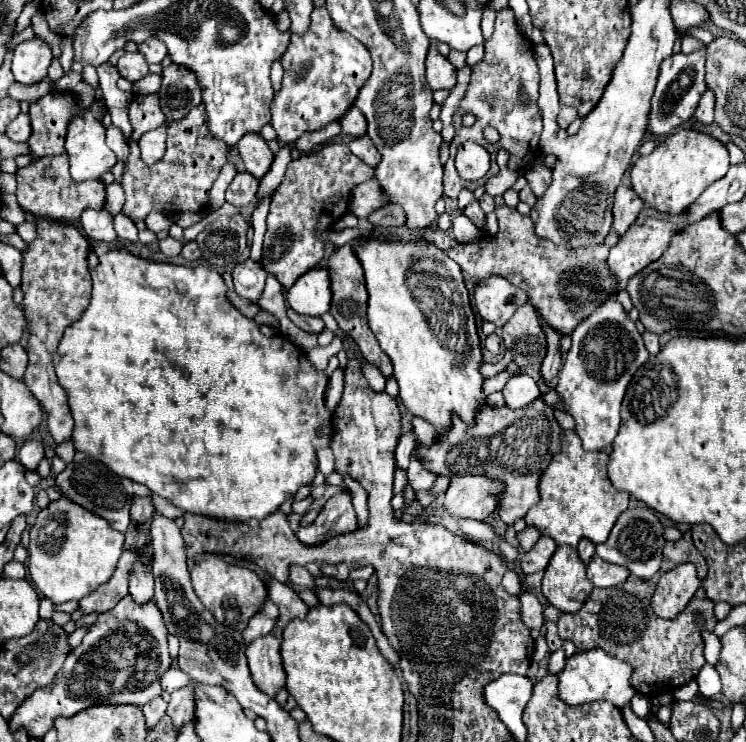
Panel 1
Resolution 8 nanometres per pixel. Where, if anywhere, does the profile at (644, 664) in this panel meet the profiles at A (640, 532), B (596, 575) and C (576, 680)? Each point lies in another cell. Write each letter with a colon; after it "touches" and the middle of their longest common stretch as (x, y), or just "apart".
A: touches (640, 577)
B: touches (613, 586)
C: touches (617, 659)

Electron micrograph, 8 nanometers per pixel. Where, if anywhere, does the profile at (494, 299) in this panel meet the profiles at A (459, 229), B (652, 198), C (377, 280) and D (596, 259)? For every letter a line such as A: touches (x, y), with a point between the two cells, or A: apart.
A: apart
B: apart
C: touches (473, 307)
D: touches (509, 281)

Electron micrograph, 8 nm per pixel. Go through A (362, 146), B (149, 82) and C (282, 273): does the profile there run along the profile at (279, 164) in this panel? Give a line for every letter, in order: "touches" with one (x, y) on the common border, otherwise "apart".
A: apart
B: apart
C: touches (282, 179)

